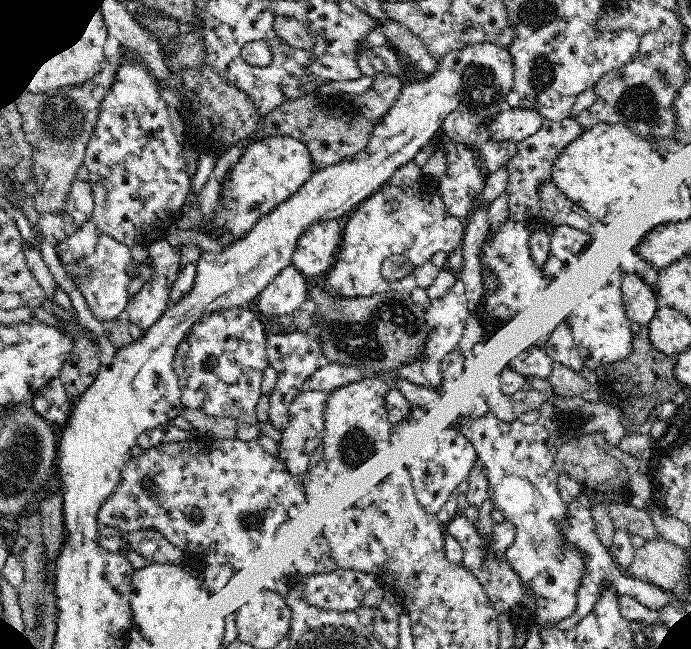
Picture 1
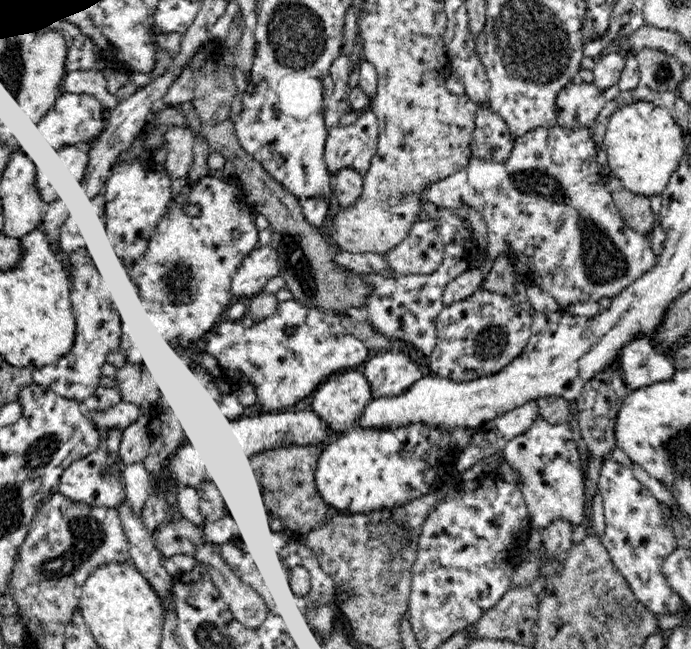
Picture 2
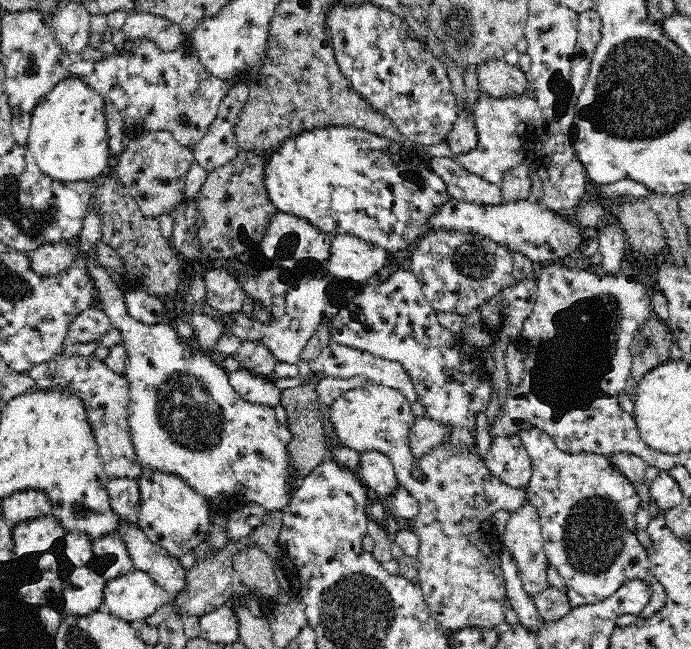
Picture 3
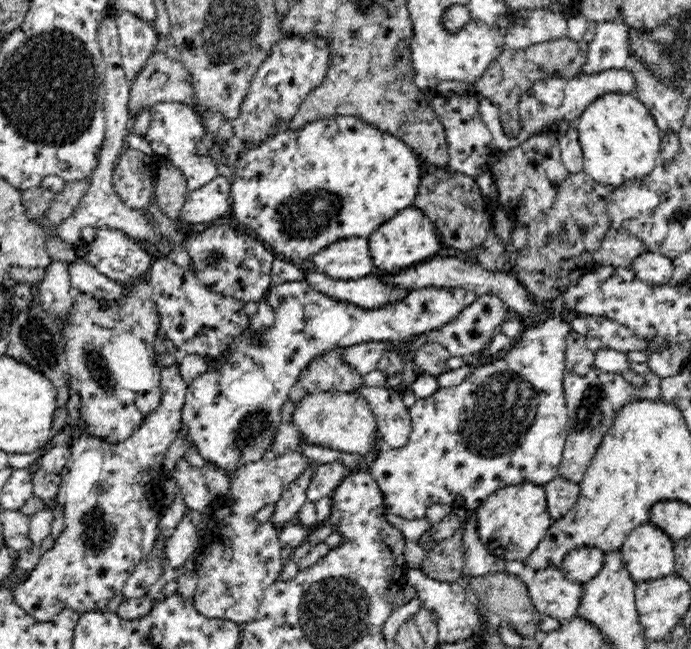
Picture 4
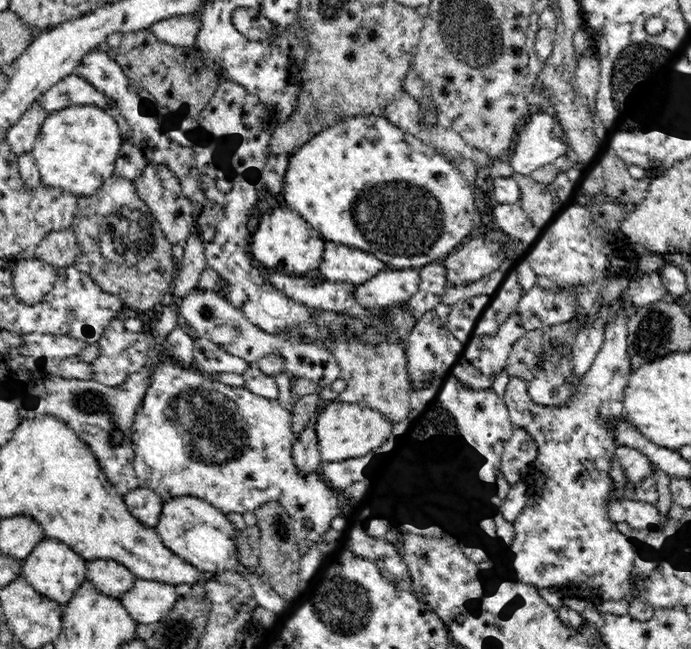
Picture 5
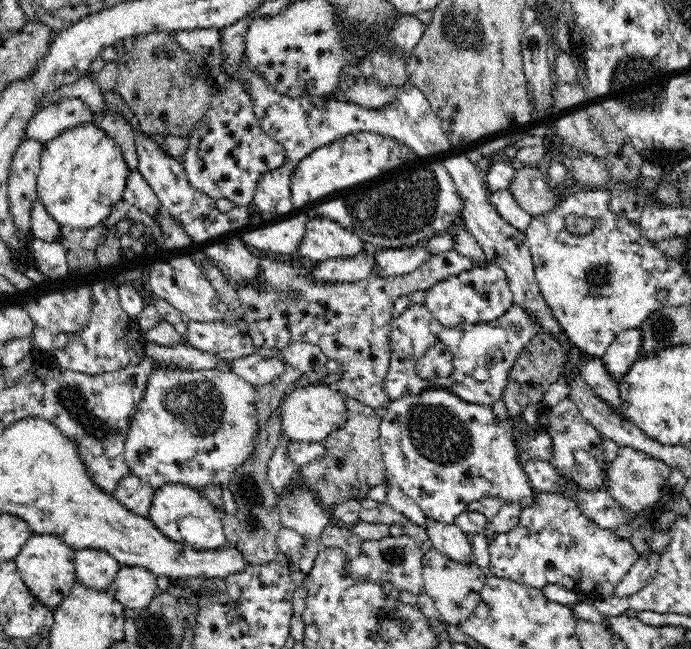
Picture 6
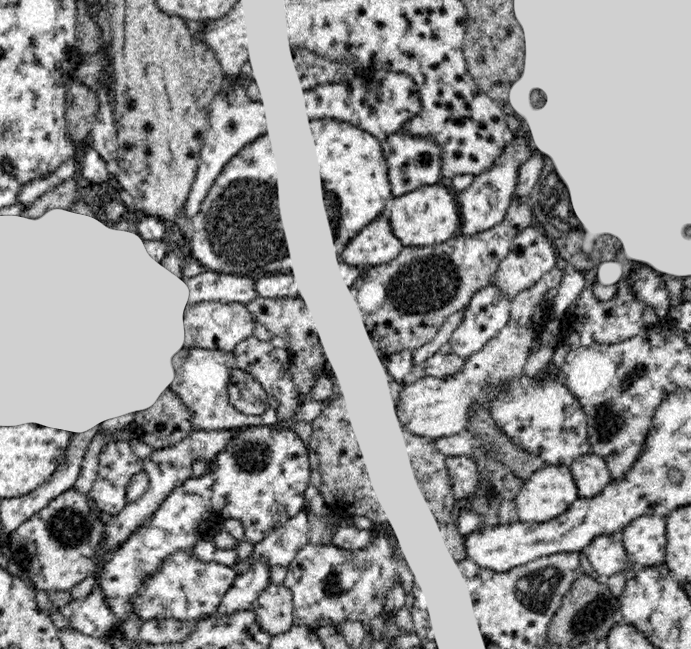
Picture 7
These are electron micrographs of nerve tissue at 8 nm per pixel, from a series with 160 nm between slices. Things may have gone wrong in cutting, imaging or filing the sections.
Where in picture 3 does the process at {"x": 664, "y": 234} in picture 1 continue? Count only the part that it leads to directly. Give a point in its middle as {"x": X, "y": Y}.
{"x": 22, "y": 507}

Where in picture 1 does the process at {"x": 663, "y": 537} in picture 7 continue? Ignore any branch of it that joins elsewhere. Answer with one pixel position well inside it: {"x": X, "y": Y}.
{"x": 672, "y": 333}

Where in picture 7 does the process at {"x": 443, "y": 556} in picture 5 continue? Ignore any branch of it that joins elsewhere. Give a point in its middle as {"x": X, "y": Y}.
{"x": 274, "y": 609}

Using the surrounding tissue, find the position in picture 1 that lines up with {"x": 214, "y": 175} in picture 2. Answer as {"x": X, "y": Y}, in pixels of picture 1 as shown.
{"x": 548, "y": 389}

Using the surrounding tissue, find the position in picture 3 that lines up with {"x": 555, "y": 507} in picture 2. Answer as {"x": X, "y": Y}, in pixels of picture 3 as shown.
{"x": 483, "y": 88}

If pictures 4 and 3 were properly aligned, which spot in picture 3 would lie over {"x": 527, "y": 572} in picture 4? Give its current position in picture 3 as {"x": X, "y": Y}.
{"x": 163, "y": 572}

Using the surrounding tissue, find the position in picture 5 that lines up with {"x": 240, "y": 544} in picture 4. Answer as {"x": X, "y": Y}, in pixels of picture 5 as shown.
{"x": 442, "y": 538}

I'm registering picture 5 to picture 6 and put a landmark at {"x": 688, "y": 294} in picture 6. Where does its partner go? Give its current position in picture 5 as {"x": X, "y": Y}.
{"x": 684, "y": 296}

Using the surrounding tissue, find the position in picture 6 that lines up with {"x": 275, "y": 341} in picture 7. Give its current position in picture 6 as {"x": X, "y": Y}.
{"x": 393, "y": 319}

